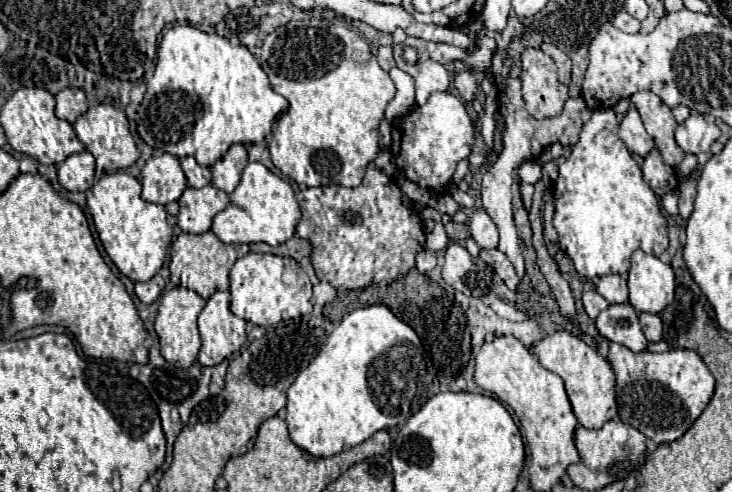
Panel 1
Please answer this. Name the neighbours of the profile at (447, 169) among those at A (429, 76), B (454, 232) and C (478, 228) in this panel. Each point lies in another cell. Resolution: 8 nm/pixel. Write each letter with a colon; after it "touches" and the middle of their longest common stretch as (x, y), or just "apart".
A: touches (431, 94)
B: apart
C: apart

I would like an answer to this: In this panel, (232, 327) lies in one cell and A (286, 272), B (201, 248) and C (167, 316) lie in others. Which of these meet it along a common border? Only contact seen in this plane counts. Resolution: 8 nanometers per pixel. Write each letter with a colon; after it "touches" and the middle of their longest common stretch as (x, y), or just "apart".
A: touches (231, 310)
B: touches (216, 291)
C: touches (198, 330)

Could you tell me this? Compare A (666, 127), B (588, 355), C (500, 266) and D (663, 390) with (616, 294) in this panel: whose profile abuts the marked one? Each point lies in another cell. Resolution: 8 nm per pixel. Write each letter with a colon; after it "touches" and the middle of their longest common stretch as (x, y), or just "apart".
A: apart
B: apart
C: apart
D: apart

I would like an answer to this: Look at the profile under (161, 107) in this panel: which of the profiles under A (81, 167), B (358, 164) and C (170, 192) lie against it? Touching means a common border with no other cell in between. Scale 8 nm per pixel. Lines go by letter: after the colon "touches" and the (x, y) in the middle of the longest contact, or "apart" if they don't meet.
A: apart
B: touches (273, 91)
C: touches (168, 153)

